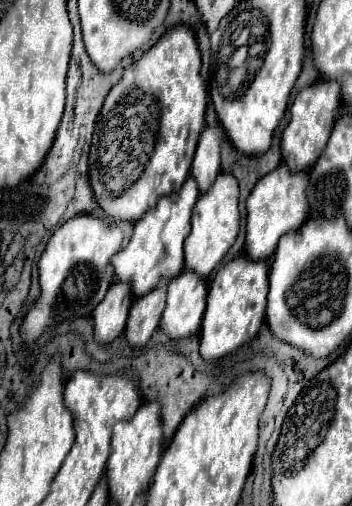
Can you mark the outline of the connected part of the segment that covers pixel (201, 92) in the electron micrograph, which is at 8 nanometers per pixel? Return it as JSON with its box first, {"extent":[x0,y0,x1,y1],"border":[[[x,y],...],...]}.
{"extent":[89,26,207,222],"border":[[[173,26],[137,62],[125,68],[123,78],[107,94],[95,122],[95,134],[89,152],[89,182],[97,204],[111,218],[137,222],[145,210],[151,210],[157,204],[157,198],[179,190],[189,176],[195,146],[201,130],[205,128],[207,92],[199,70],[201,54],[195,34],[187,26]]]}

